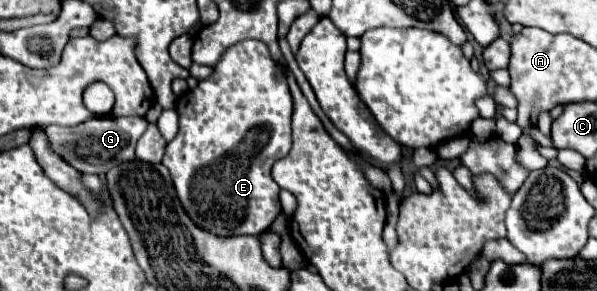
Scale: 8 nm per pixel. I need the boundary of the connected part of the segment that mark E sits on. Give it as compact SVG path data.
M246 39L226 49L218 65L214 65L214 73L176 99L176 111L180 129L166 145L162 163L168 167L176 193L190 219L202 229L218 235L260 235L266 231L282 213L278 199L280 187L272 179L270 169L274 161L288 155L292 147L292 97L284 69L270 57L266 45Z

